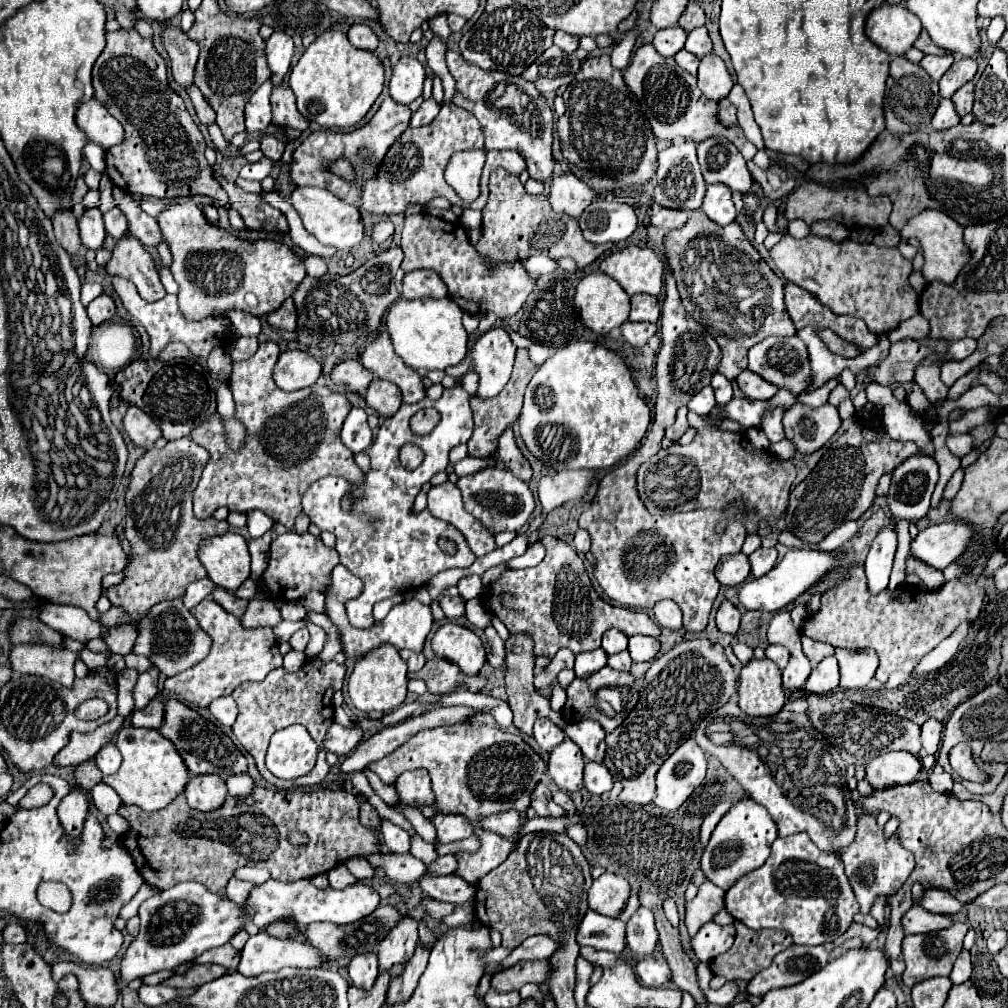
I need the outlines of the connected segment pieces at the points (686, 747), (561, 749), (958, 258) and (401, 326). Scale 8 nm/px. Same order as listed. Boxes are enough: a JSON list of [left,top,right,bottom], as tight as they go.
[[654,738,706,812],[548,740,584,792],[902,210,968,282],[384,298,468,372]]

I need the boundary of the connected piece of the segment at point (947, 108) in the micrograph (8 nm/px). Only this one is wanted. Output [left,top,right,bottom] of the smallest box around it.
[932,100,960,130]

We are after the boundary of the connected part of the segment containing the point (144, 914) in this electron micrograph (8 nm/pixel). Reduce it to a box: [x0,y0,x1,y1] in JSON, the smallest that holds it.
[120,882,250,982]

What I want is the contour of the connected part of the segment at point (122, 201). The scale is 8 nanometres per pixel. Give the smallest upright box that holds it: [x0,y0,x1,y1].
[112,186,166,248]

